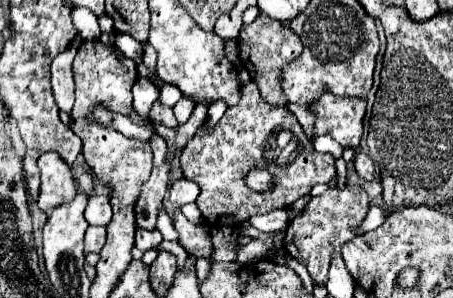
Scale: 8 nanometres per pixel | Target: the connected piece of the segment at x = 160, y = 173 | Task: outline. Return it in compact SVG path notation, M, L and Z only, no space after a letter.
M151 136L151 148L155 152L155 166L149 176L149 180L141 187L141 194L135 204L135 218L137 226L153 230L157 212L161 208L161 200L167 190L167 180L169 180L169 164L165 162L167 156L167 144L161 136Z

